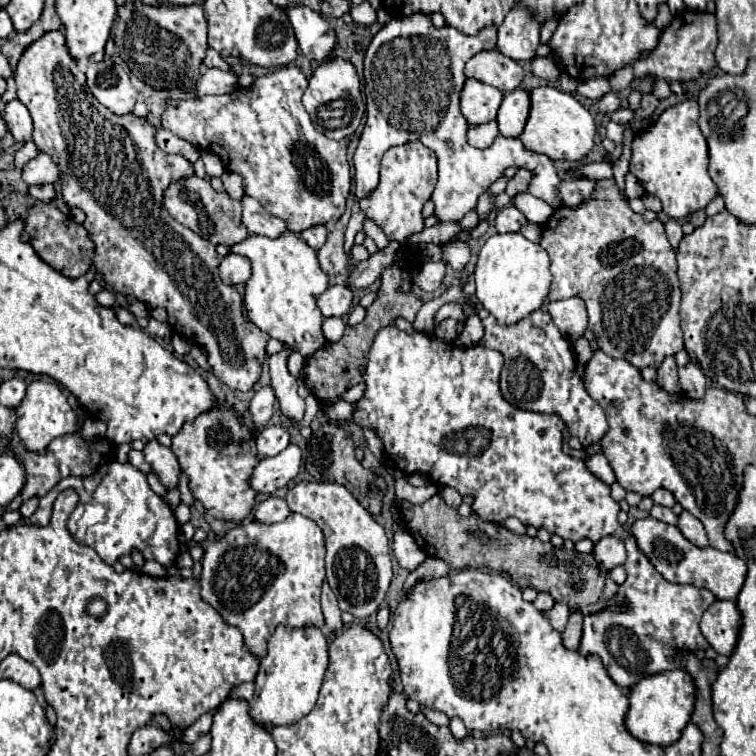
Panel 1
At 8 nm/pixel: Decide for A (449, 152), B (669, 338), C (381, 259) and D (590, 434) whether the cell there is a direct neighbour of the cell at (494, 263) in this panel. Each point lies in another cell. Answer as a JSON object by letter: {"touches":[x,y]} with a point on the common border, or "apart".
{"A":"apart","B":{"touches":[549,269]},"C":"apart","D":{"touches":[509,324]}}

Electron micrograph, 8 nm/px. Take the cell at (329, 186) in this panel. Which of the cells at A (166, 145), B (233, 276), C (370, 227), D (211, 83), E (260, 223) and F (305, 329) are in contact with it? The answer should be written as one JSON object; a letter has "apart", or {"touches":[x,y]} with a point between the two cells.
{"A":{"touches":[181,139]},"B":"apart","C":"apart","D":{"touches":[217,94]},"E":{"touches":[267,210]},"F":{"touches":[292,231]}}

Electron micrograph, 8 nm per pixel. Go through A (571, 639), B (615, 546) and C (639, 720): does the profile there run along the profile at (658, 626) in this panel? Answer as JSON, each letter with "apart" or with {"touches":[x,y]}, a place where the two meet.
{"A":{"touches":[581,632]},"B":{"touches":[625,550]},"C":{"touches":[652,674]}}

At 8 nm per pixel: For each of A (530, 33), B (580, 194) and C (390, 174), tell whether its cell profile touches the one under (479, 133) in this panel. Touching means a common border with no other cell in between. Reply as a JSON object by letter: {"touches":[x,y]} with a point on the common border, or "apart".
{"A":"apart","B":"apart","C":"apart"}

